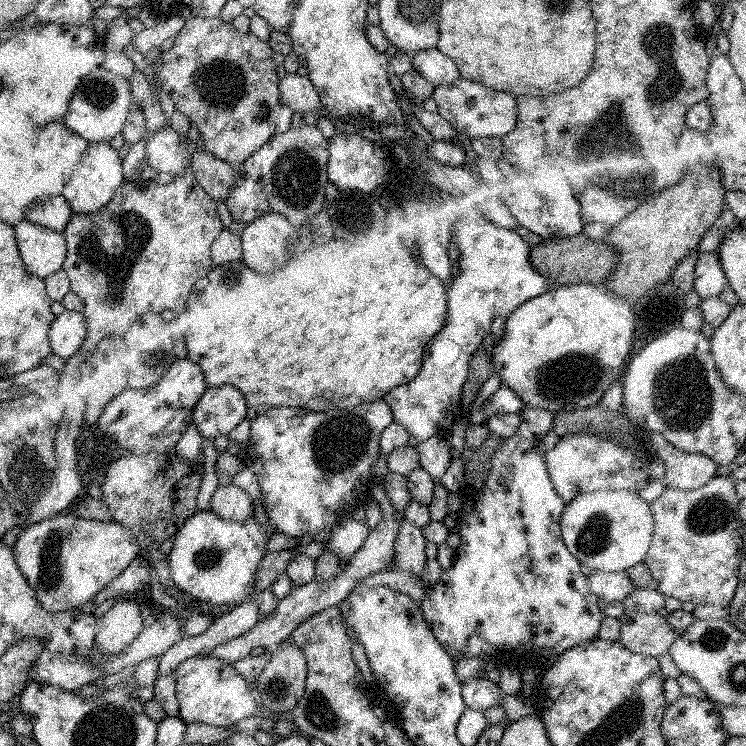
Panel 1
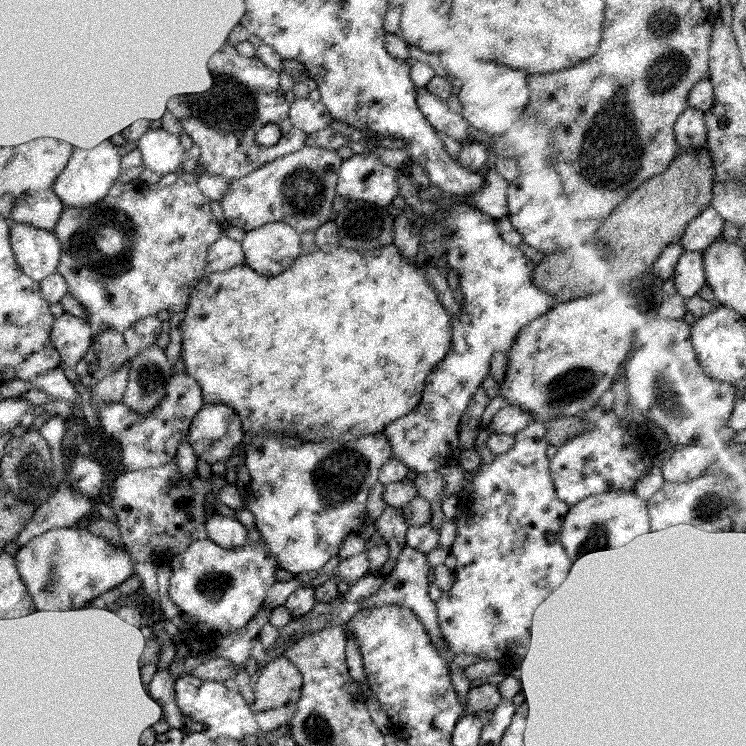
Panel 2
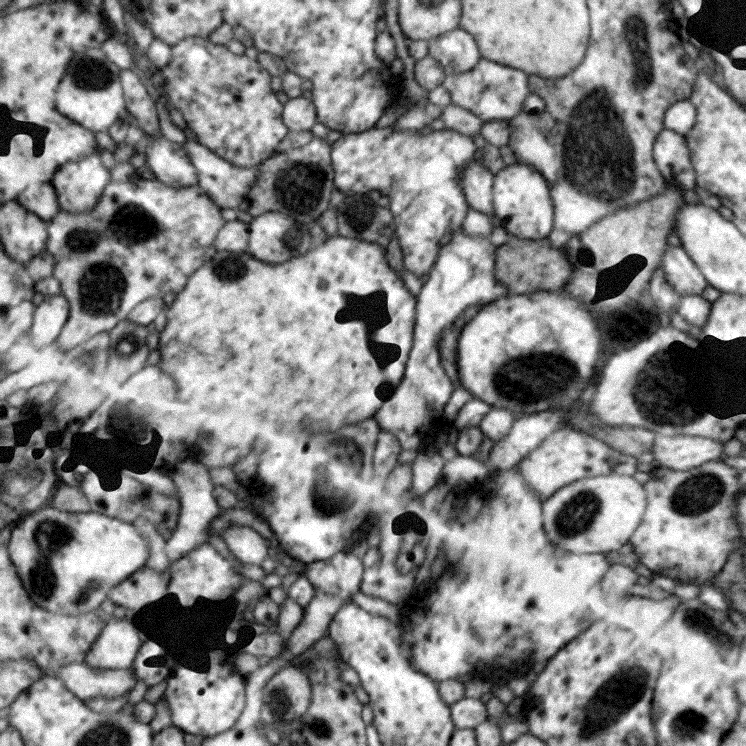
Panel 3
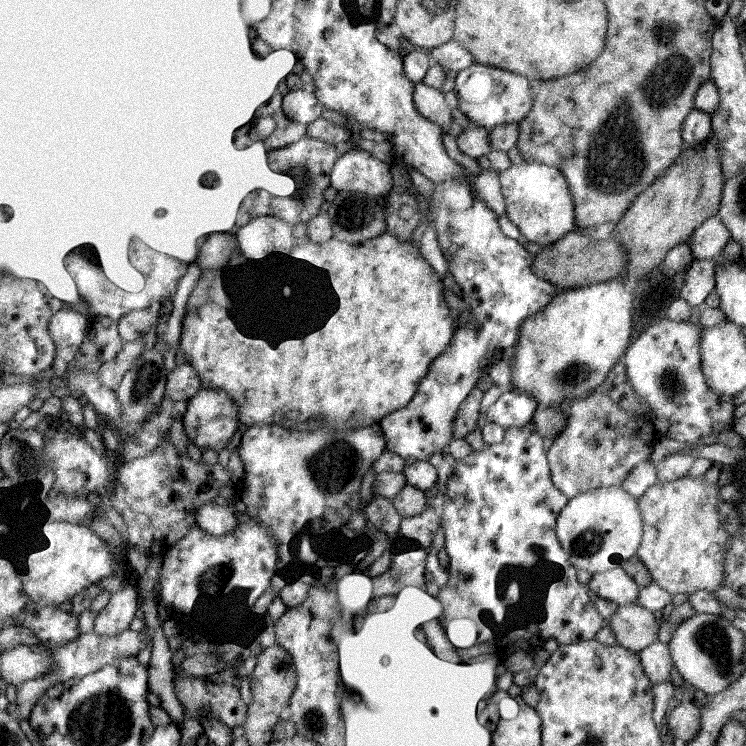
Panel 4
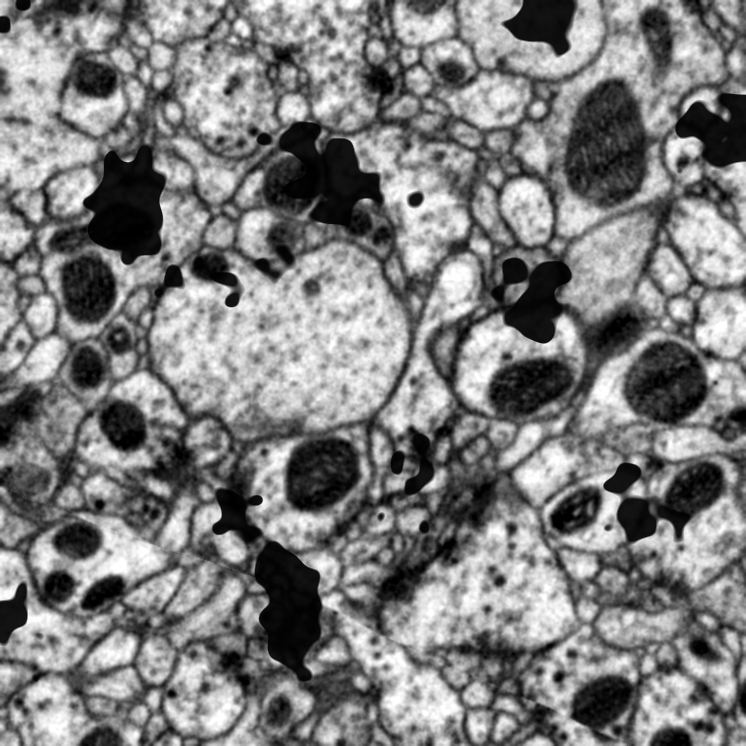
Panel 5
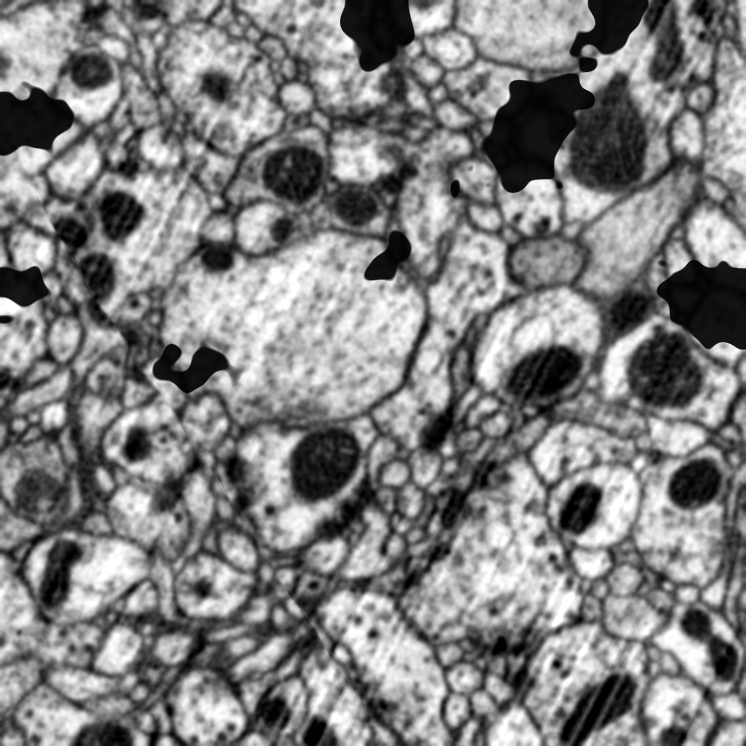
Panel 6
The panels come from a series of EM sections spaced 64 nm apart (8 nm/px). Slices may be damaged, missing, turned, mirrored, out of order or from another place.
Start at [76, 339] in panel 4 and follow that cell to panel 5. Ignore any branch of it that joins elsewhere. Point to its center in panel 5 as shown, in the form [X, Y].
[41, 316]

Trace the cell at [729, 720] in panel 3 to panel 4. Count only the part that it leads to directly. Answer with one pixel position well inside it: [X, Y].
[683, 720]

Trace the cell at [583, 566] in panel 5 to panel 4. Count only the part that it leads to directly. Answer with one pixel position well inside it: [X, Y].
[616, 586]

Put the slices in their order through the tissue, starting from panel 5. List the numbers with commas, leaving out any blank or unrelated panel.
5, 3, 6, 1, 2, 4

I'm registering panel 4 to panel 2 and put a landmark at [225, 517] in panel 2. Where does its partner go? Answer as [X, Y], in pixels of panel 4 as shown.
[220, 510]

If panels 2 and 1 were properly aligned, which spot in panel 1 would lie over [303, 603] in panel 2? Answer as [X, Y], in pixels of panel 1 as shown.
[306, 573]

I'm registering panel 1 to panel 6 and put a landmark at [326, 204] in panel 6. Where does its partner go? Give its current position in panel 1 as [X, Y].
[329, 213]

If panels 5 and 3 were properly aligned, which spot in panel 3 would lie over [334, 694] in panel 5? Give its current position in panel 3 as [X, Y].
[330, 695]

